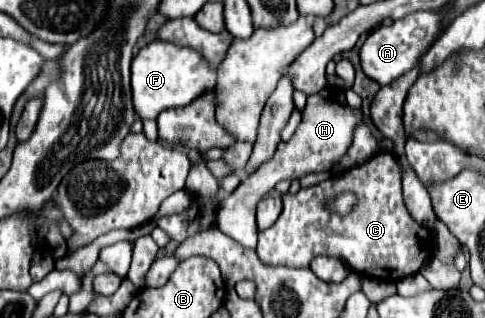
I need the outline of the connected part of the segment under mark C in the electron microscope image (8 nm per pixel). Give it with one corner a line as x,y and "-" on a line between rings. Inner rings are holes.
378,152
378,154
374,154
374,158
366,160
362,166
354,166
354,168
346,170
344,174
340,174
340,176
336,176
336,178
328,178
328,180
324,180
324,182
320,182
320,184
314,184
314,186
308,186
308,188
300,188
296,194
286,192
286,194
282,196
284,208
282,208
280,218
274,222
274,226
270,226
268,230
260,232
260,236
258,236
258,248
256,248
258,258
260,258
264,264
268,264
268,266
308,268
308,266
310,266
310,260
316,258
316,256
334,256
334,258
344,260
344,262
346,262
352,270
356,270
358,274
368,274
368,276
372,276
372,278
384,278
386,282
398,282
398,280
402,280
402,278
406,278
406,276
416,274
416,272
430,260
430,256
434,254
434,240
432,240
430,230
428,230
426,226
418,224
418,222
410,216
410,212
406,210
406,204
404,204
404,198
402,198
402,172
404,172
404,168
402,168
402,164
398,162
398,158
396,158
392,152
-
346,192
350,192
350,194
356,196
356,212
348,212
348,214
344,214
344,216
340,216
340,214
336,214
336,212
330,212
330,210
326,208
326,202
336,200
338,196
342,196
342,194
346,194

